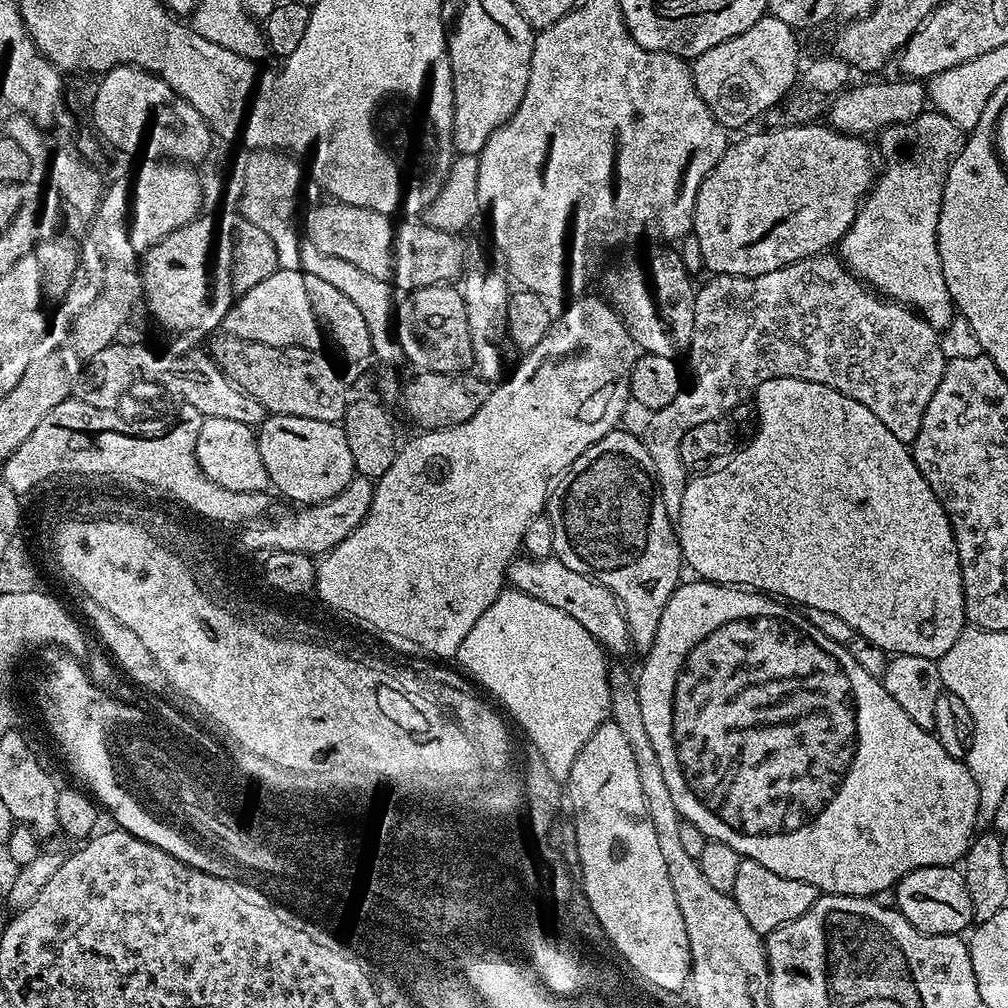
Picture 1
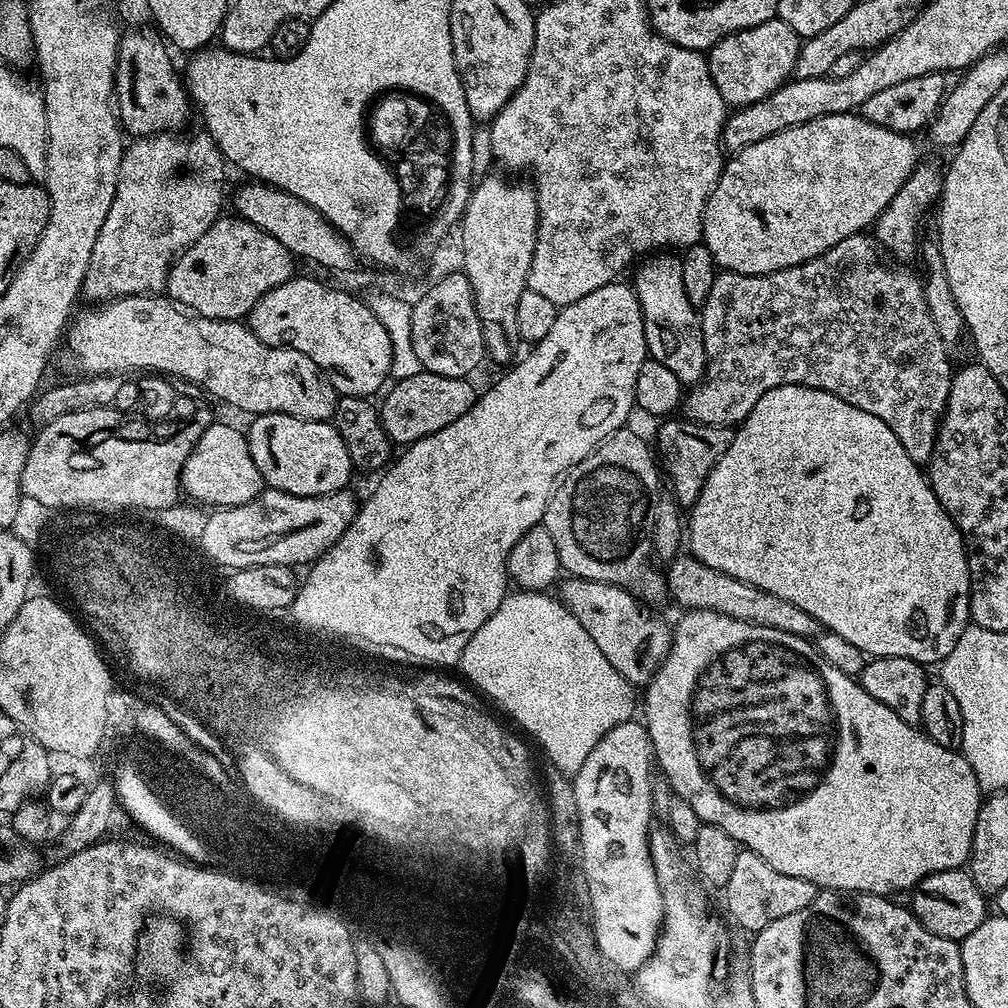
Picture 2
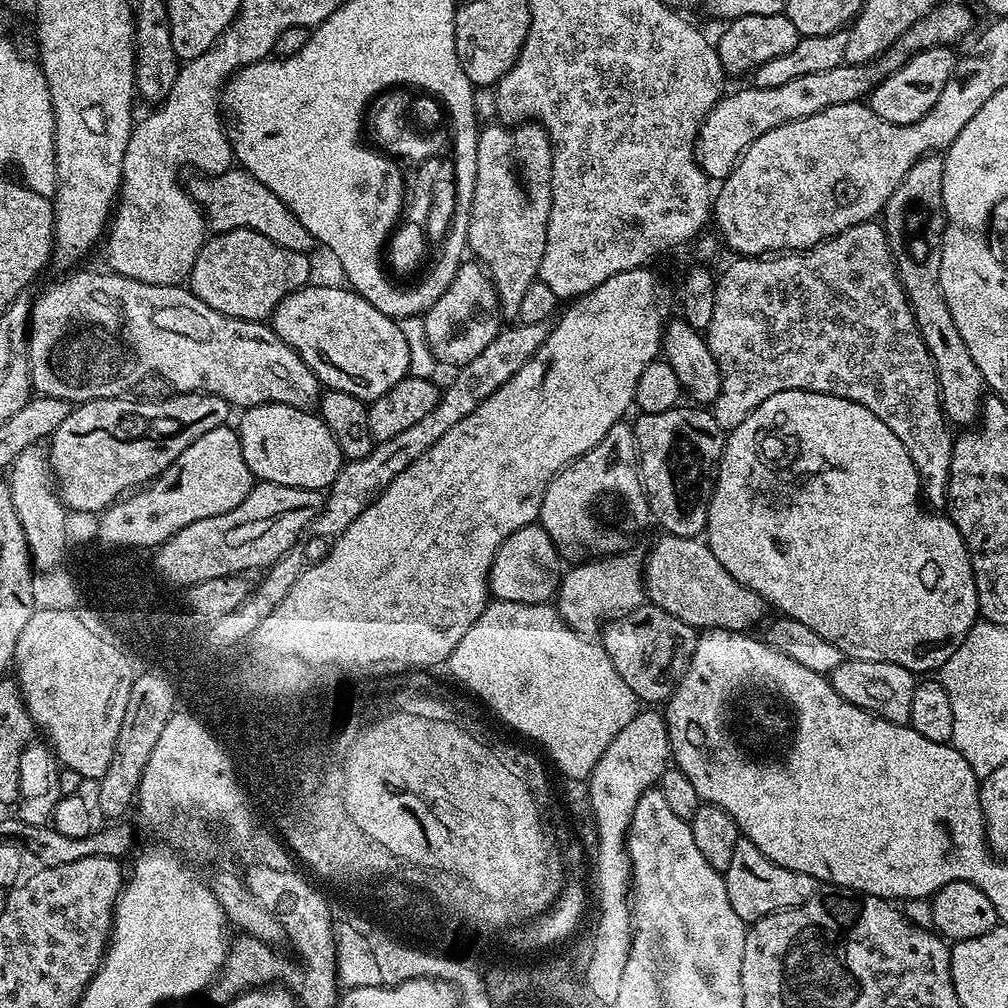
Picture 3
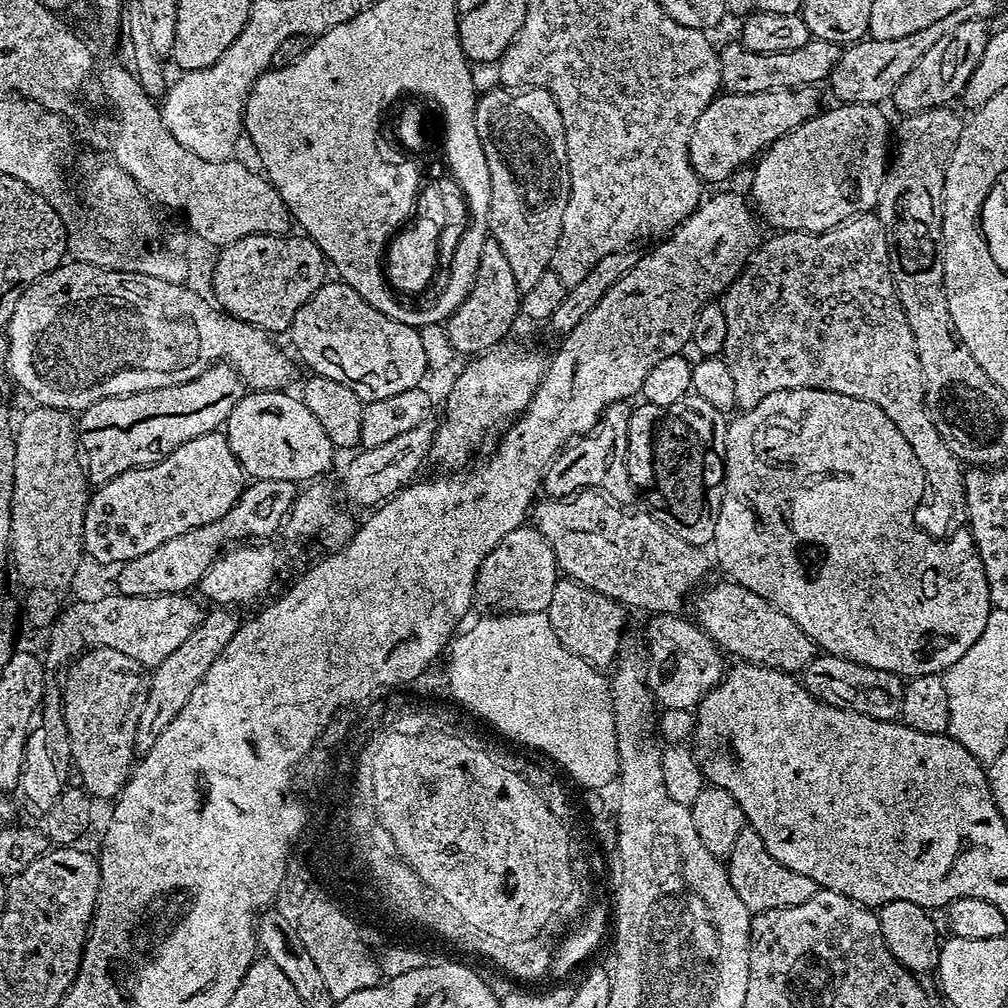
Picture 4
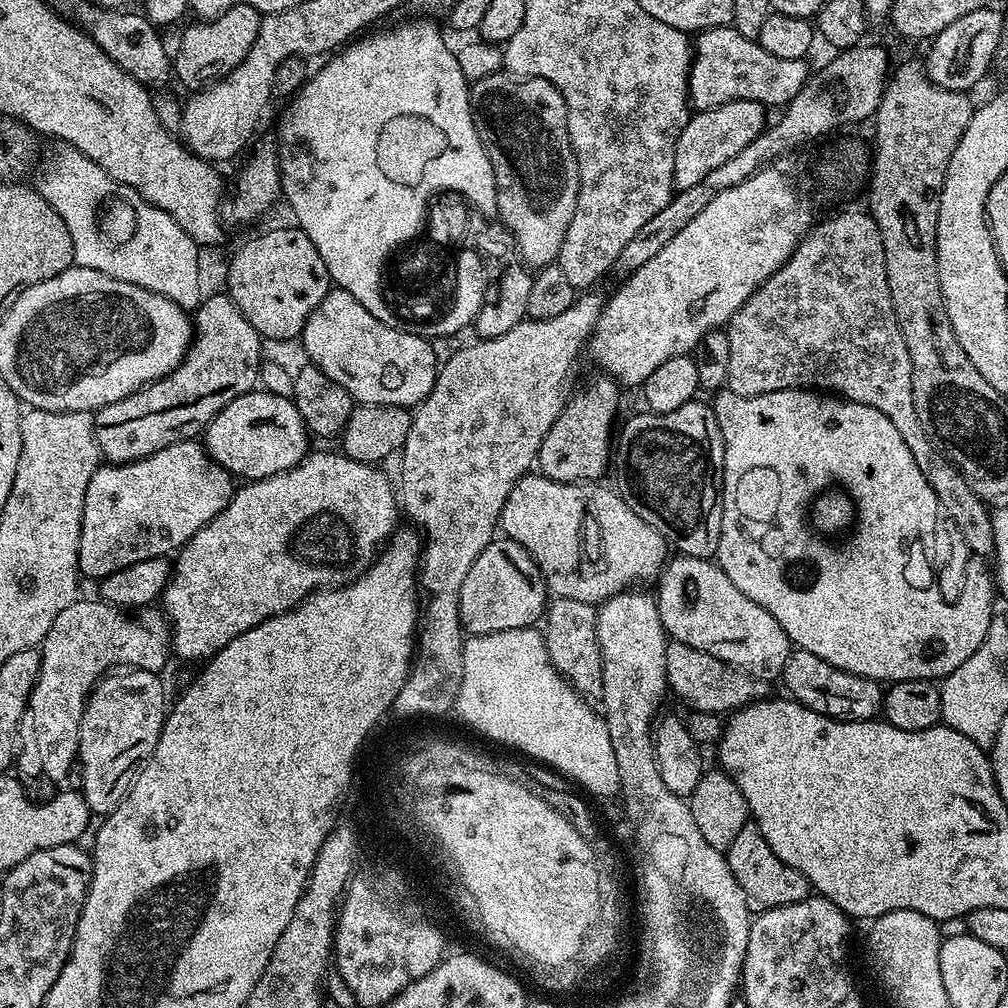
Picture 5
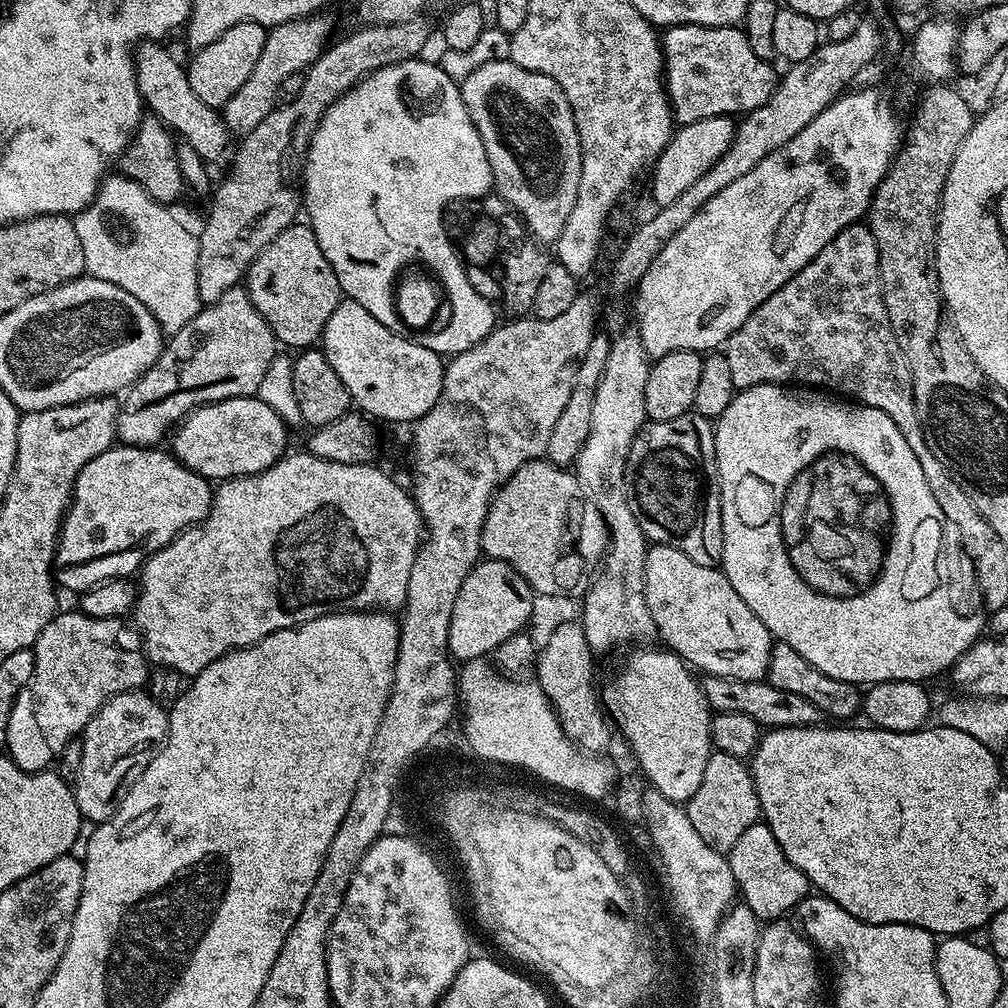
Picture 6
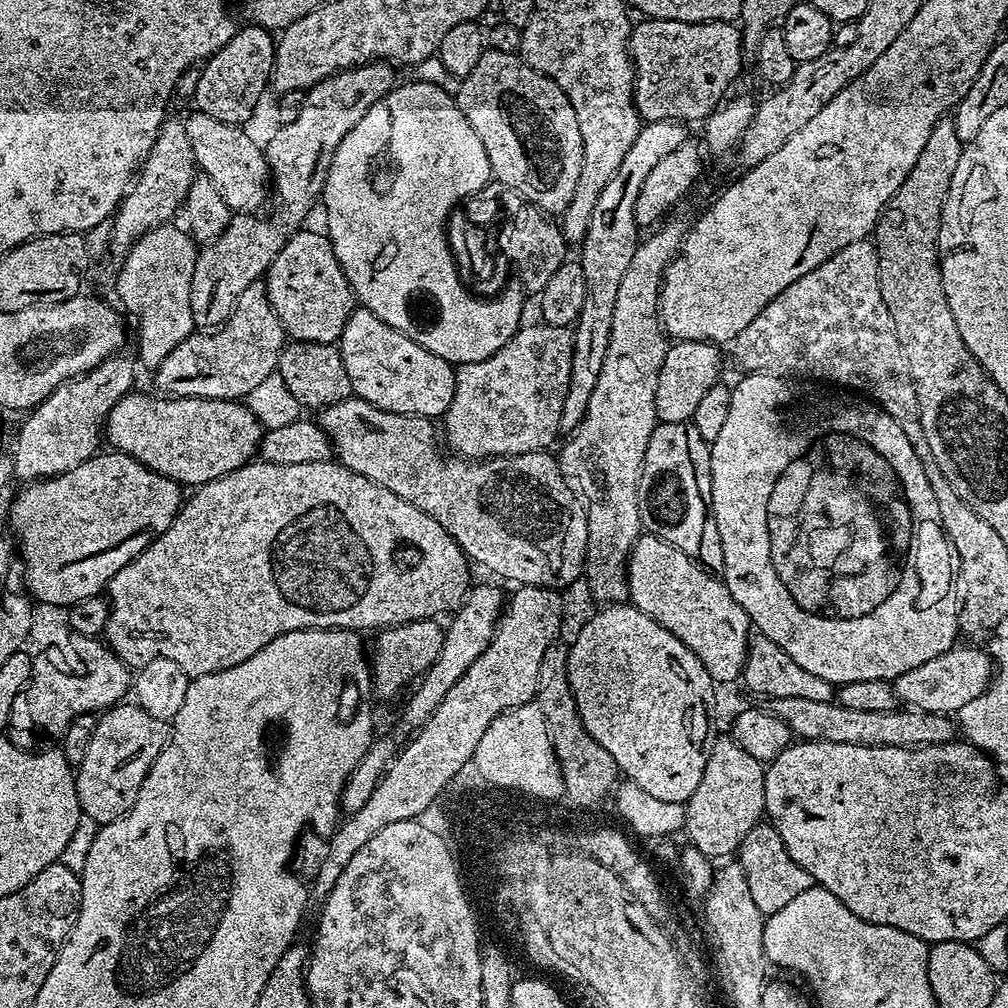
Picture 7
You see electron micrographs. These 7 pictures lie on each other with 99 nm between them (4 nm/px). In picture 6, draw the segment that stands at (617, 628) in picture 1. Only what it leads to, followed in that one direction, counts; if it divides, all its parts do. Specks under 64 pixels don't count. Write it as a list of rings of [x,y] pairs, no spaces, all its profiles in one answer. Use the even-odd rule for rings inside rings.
[[[705,675],[702,680],[704,696],[708,699],[708,707],[719,712],[735,712],[746,714],[757,721],[760,726],[773,728],[811,728],[819,725],[822,713],[814,702],[806,702],[799,694],[790,694],[778,690],[778,686],[762,680],[727,680],[721,676]]]

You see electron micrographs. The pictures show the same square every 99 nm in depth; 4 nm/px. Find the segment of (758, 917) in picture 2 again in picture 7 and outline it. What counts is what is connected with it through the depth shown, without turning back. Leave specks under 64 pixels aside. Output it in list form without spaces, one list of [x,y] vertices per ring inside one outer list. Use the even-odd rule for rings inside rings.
[[[761,822],[746,834],[740,843],[738,863],[746,874],[746,883],[750,886],[750,895],[754,898],[758,910],[767,918],[773,916],[782,906],[787,906],[793,898],[798,898],[806,890],[814,887],[814,881],[786,850],[778,830],[771,822]]]

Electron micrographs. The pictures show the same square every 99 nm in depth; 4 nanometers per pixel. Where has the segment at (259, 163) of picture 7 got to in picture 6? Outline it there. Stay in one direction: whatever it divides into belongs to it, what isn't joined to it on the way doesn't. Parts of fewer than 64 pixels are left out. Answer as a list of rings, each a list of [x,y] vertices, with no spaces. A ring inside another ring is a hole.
[[[146,40],[134,49],[136,85],[140,99],[144,101],[147,111],[154,114],[165,128],[175,133],[179,139],[188,140],[205,162],[216,160],[223,154],[230,139],[223,115],[217,109],[206,106],[206,102],[194,94],[185,65],[179,64],[164,46],[160,42]]]

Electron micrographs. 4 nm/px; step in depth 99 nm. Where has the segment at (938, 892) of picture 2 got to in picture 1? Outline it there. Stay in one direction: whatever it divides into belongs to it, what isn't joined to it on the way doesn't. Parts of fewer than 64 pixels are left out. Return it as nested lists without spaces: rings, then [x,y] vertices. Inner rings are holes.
[[[955,865],[918,867],[899,879],[894,886],[895,892],[897,911],[920,933],[931,936],[959,935],[971,925],[973,914],[969,891],[966,890],[963,871]]]

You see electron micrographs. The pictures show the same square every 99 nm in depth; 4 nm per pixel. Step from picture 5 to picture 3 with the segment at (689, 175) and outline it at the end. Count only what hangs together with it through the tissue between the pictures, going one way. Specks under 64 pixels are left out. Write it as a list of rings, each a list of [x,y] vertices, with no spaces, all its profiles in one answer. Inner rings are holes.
[[[941,3],[926,18],[914,24],[898,42],[894,42],[884,55],[873,60],[871,64],[841,64],[834,70],[822,70],[819,74],[802,74],[802,78],[794,78],[794,82],[786,82],[786,86],[773,88],[757,88],[747,86],[741,92],[729,91],[710,110],[700,127],[700,135],[696,137],[696,154],[700,169],[708,176],[709,181],[722,182],[736,168],[746,149],[766,130],[774,130],[774,126],[782,126],[786,122],[794,122],[802,118],[810,118],[830,106],[842,106],[863,101],[875,86],[882,84],[892,73],[900,70],[916,53],[929,48],[947,48],[956,46],[972,32],[972,12],[964,4]]]

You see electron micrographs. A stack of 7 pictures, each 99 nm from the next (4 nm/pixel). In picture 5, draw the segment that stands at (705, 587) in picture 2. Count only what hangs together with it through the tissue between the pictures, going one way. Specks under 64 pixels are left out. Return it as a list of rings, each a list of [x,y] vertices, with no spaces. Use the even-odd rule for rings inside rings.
[[[525,474],[510,490],[500,511],[498,528],[507,539],[518,542],[534,558],[544,575],[544,587],[556,598],[574,598],[599,606],[619,592],[631,589],[639,580],[655,581],[670,556],[670,545],[654,526],[642,522],[619,491],[603,488],[600,482],[567,484],[543,474]]]

